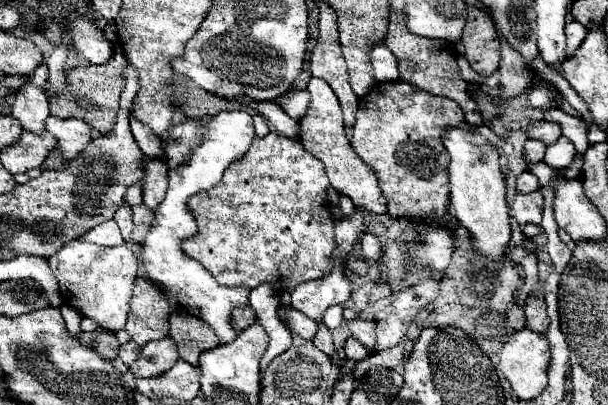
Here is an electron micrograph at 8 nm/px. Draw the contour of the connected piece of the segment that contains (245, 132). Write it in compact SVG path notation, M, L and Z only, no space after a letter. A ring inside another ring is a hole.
M242 110L218 112L216 116L208 120L208 134L204 142L194 150L192 158L186 160L186 164L172 168L168 172L170 186L168 186L166 198L156 208L154 212L156 218L142 244L142 262L146 266L146 276L152 282L162 284L164 290L170 292L170 296L178 302L180 308L186 308L186 312L210 324L222 344L232 342L238 336L238 332L234 332L230 312L238 306L248 304L250 288L248 286L220 286L200 262L194 262L194 258L182 250L182 242L198 234L196 220L188 208L188 200L194 194L216 186L222 180L222 174L226 172L226 168L246 154L246 150L252 144L252 138L256 136L252 122L252 116Z

